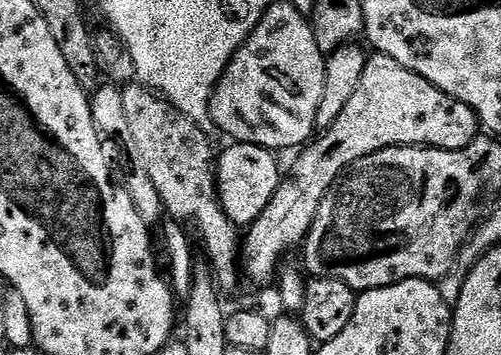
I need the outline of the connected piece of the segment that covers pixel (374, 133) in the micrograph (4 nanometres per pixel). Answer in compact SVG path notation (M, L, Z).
M372 53L365 64L365 72L361 72L361 84L357 84L357 92L353 92L341 116L294 155L296 158L291 167L288 170L286 167L279 179L273 200L269 200L269 208L246 227L241 242L241 270L246 281L248 278L259 286L276 281L284 261L283 254L289 253L294 246L295 249L302 247L307 241L317 208L325 204L329 192L334 191L339 179L357 159L390 146L460 150L480 134L479 117L469 104L461 104L461 100L441 92L441 88L409 72L409 68L397 64L397 60Z

